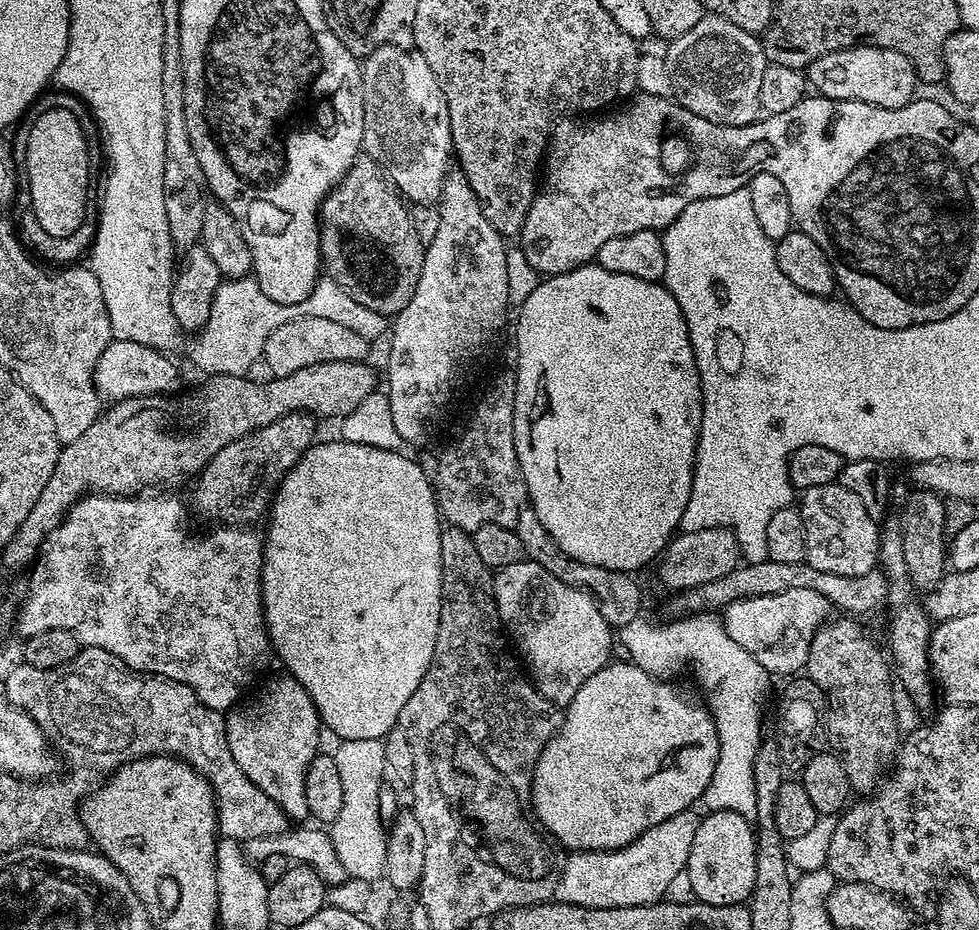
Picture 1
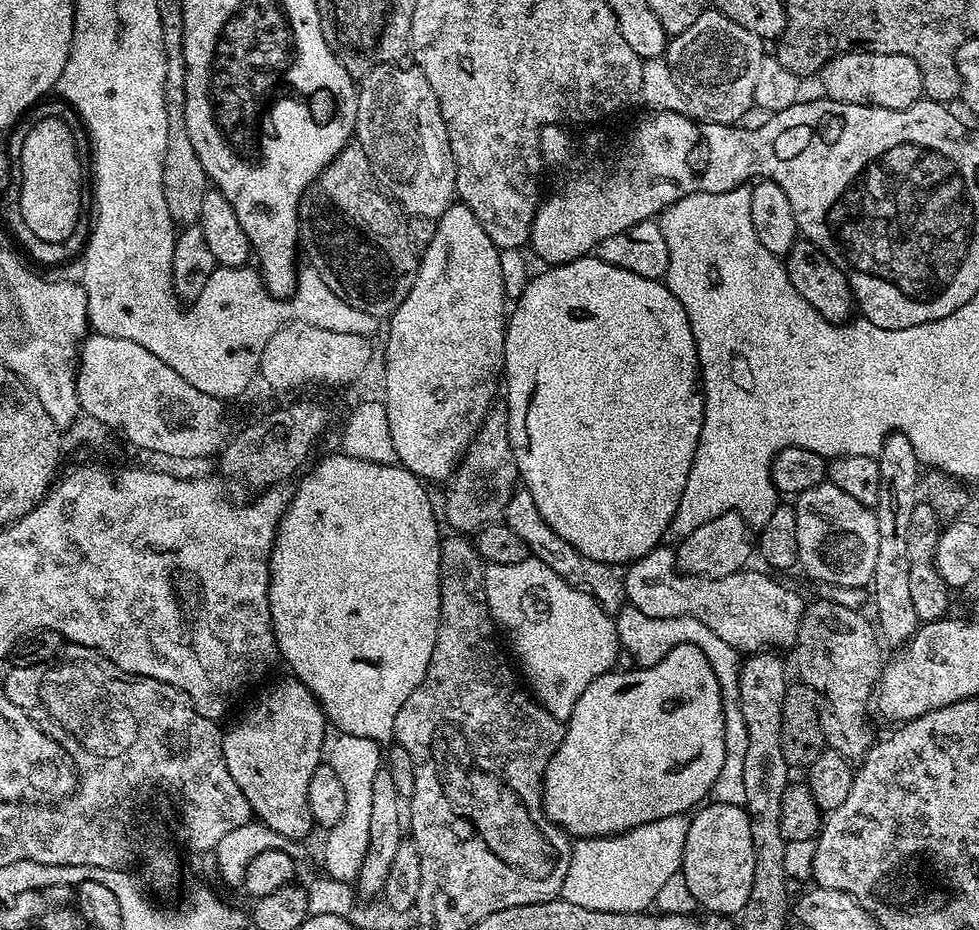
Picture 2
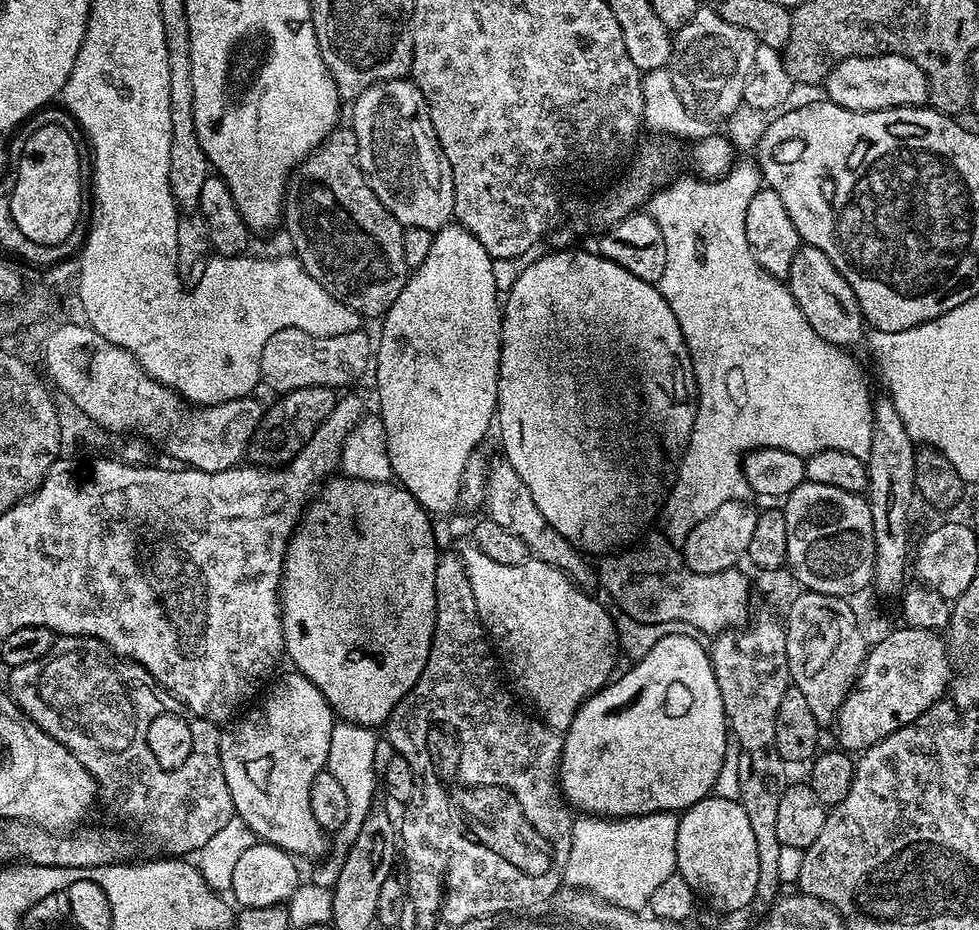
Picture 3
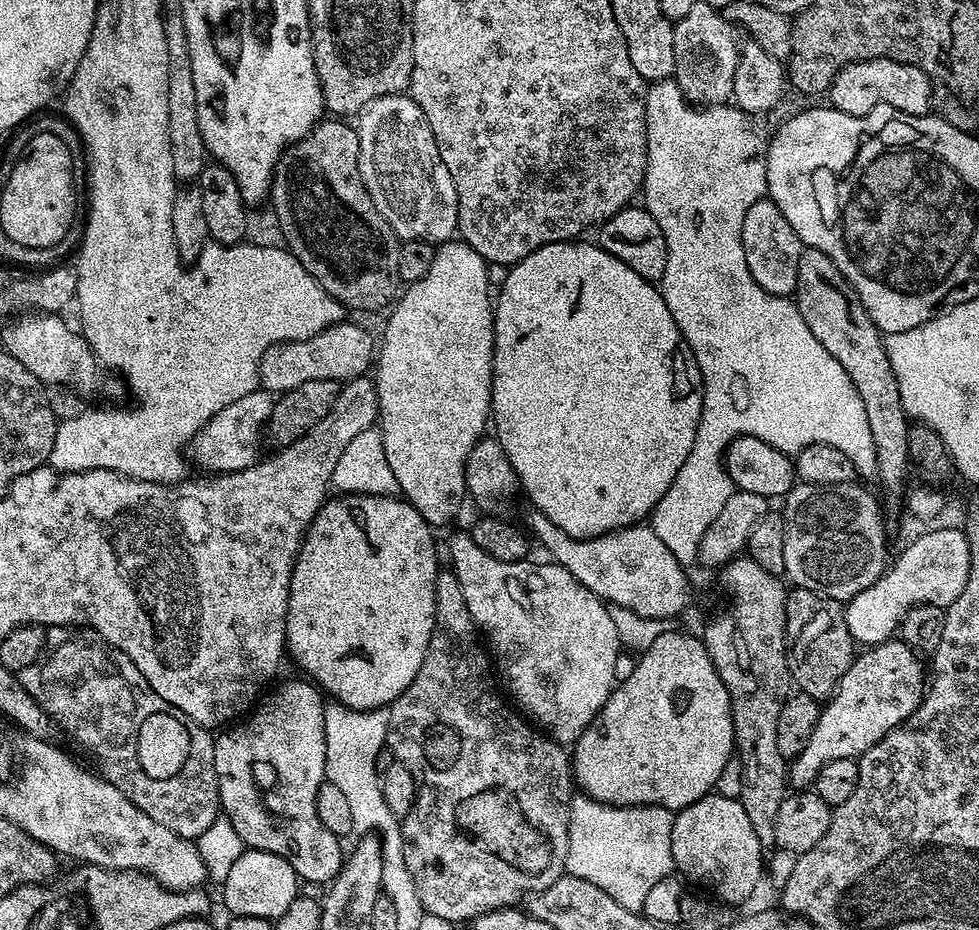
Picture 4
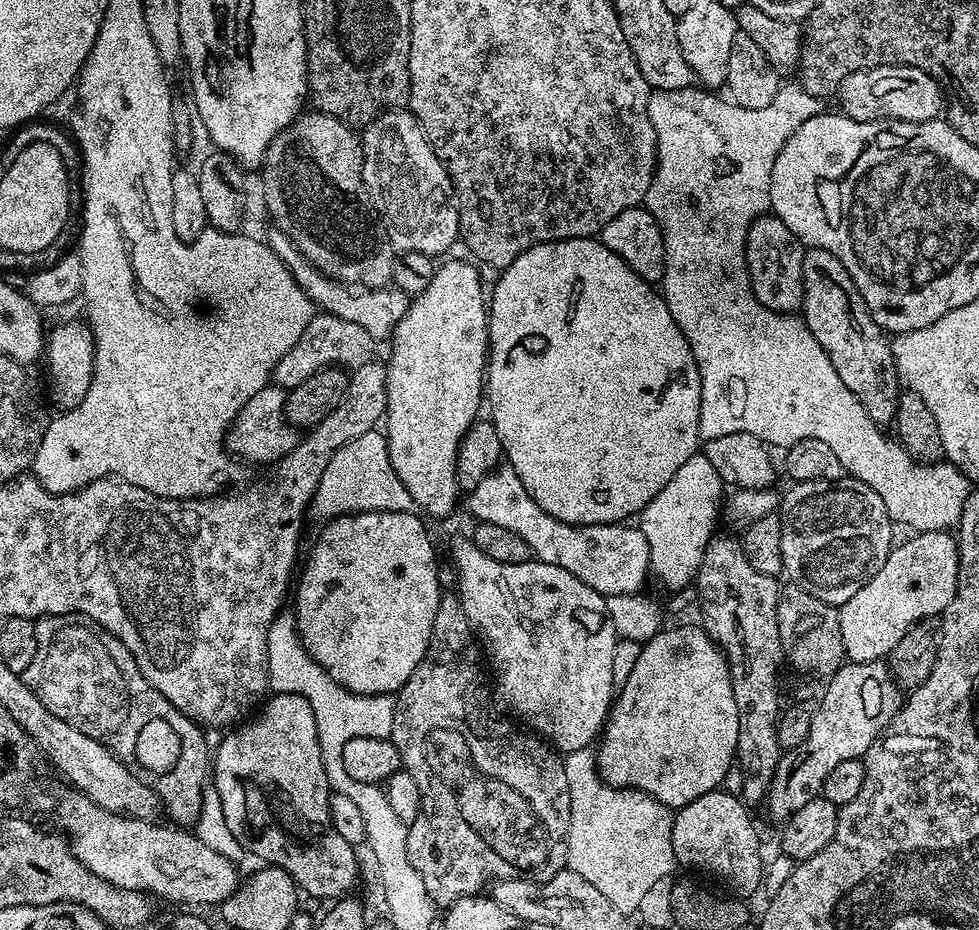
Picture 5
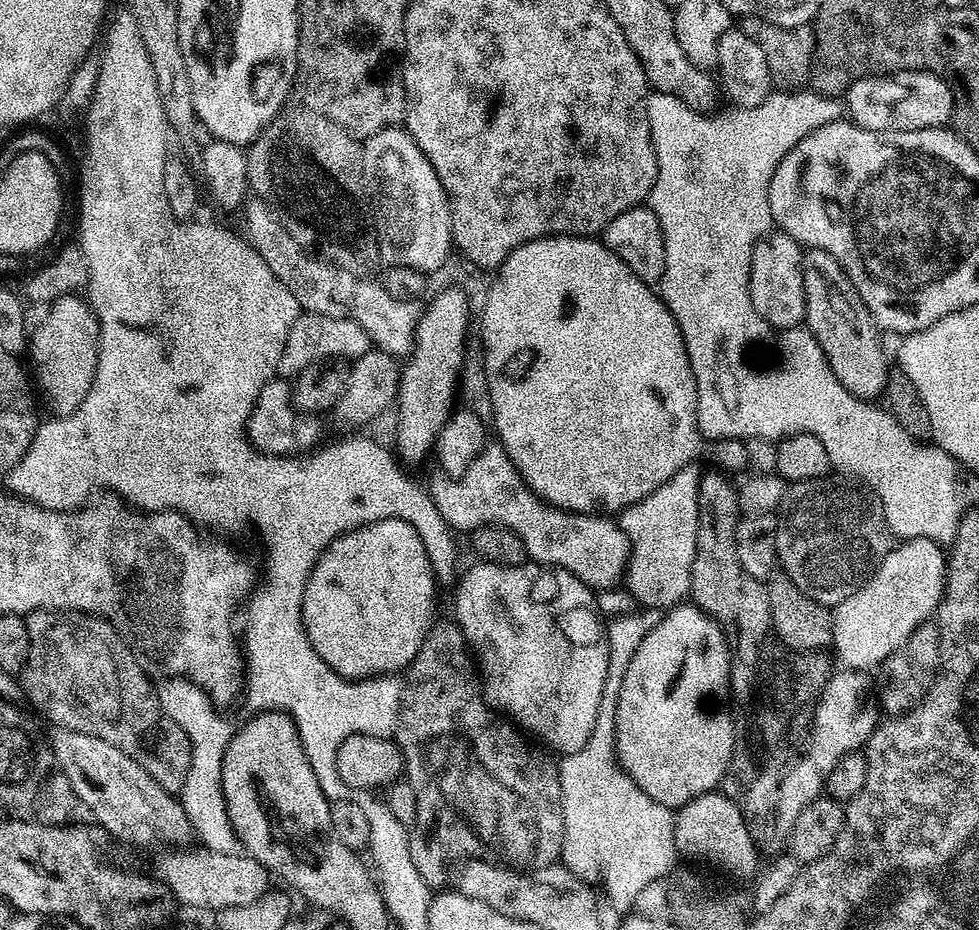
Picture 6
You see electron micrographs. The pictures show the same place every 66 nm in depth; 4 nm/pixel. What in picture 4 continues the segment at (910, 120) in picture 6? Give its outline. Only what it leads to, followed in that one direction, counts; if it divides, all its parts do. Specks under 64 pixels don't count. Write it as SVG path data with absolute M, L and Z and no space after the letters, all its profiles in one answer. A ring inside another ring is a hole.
M863 60L846 66L834 78L828 88L827 99L831 107L846 114L864 116L872 112L879 104L901 108L906 114L927 116L932 103L932 83L922 74L920 68L915 68L893 60Z

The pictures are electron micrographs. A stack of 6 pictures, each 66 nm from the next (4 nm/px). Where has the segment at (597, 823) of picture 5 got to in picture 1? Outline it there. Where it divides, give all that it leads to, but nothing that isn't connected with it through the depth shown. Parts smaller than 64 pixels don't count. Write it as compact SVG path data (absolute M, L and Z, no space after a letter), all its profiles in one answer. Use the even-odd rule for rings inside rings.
M689 810L674 814L666 822L646 830L632 844L613 852L573 851L565 859L555 899L564 904L591 908L621 908L657 903L664 896L674 874L688 867L694 830L698 830L701 822L701 817L694 813Z

